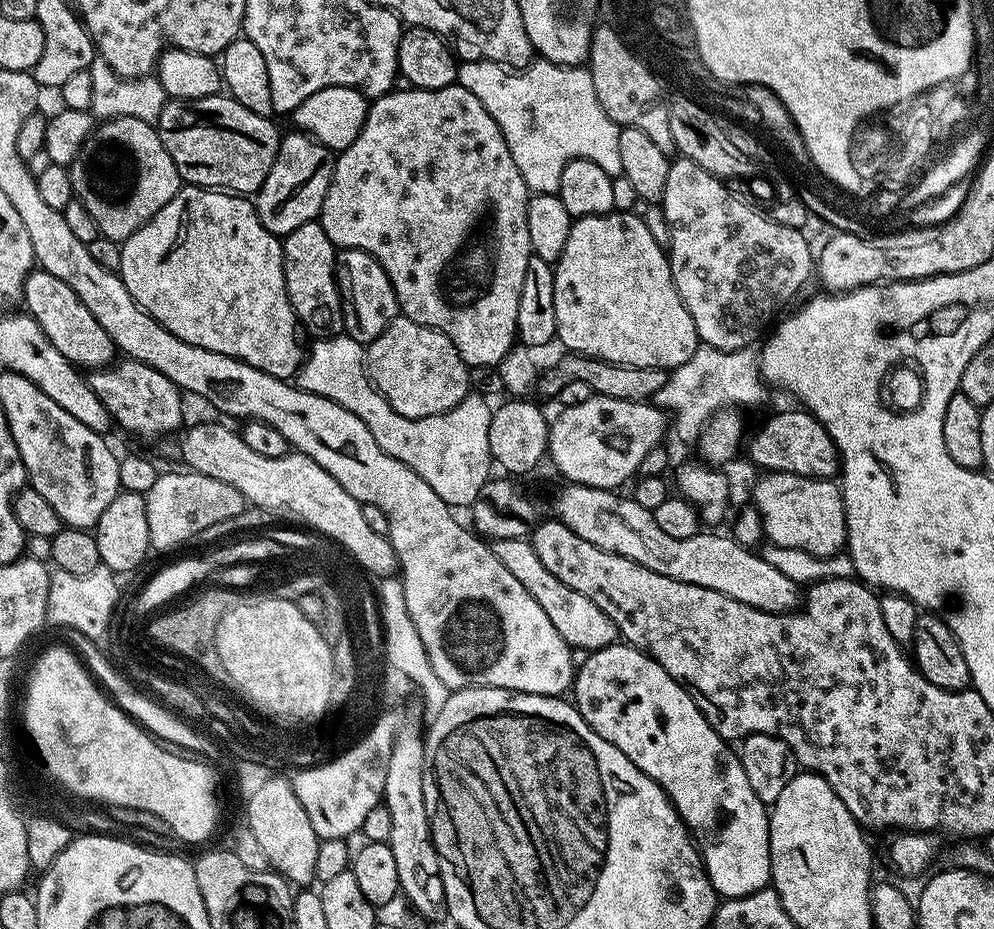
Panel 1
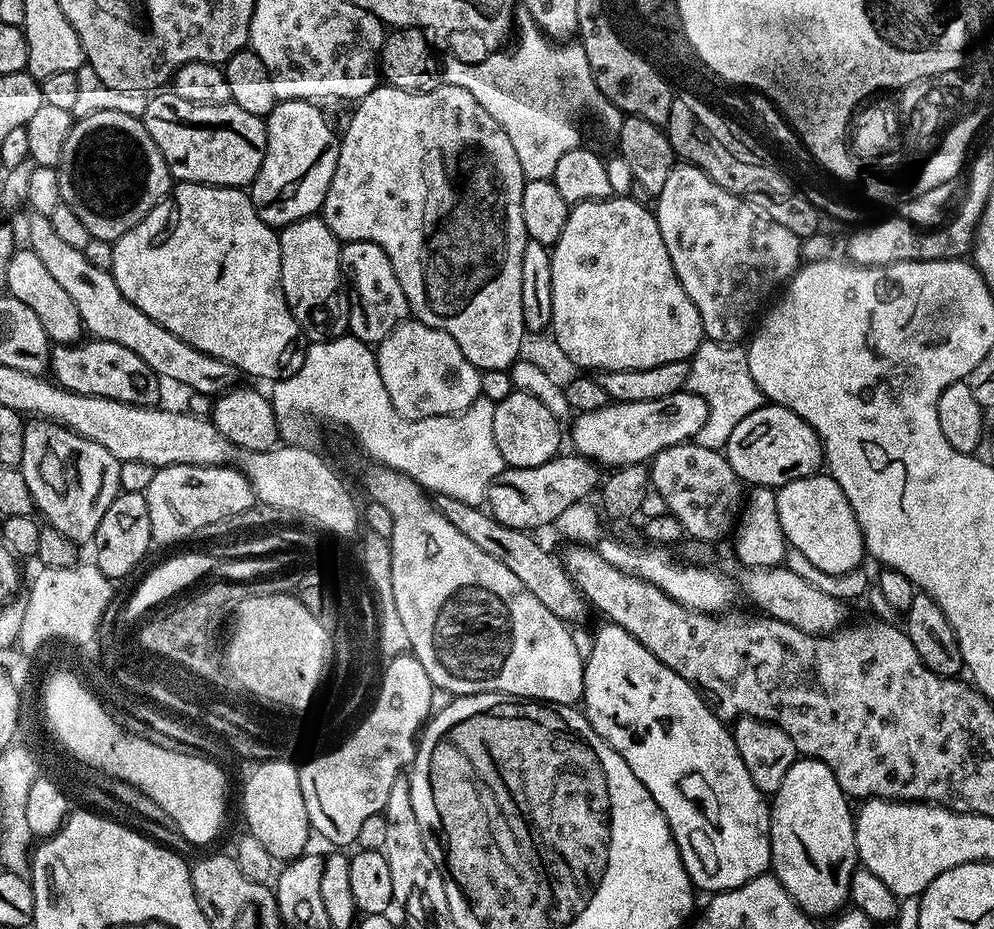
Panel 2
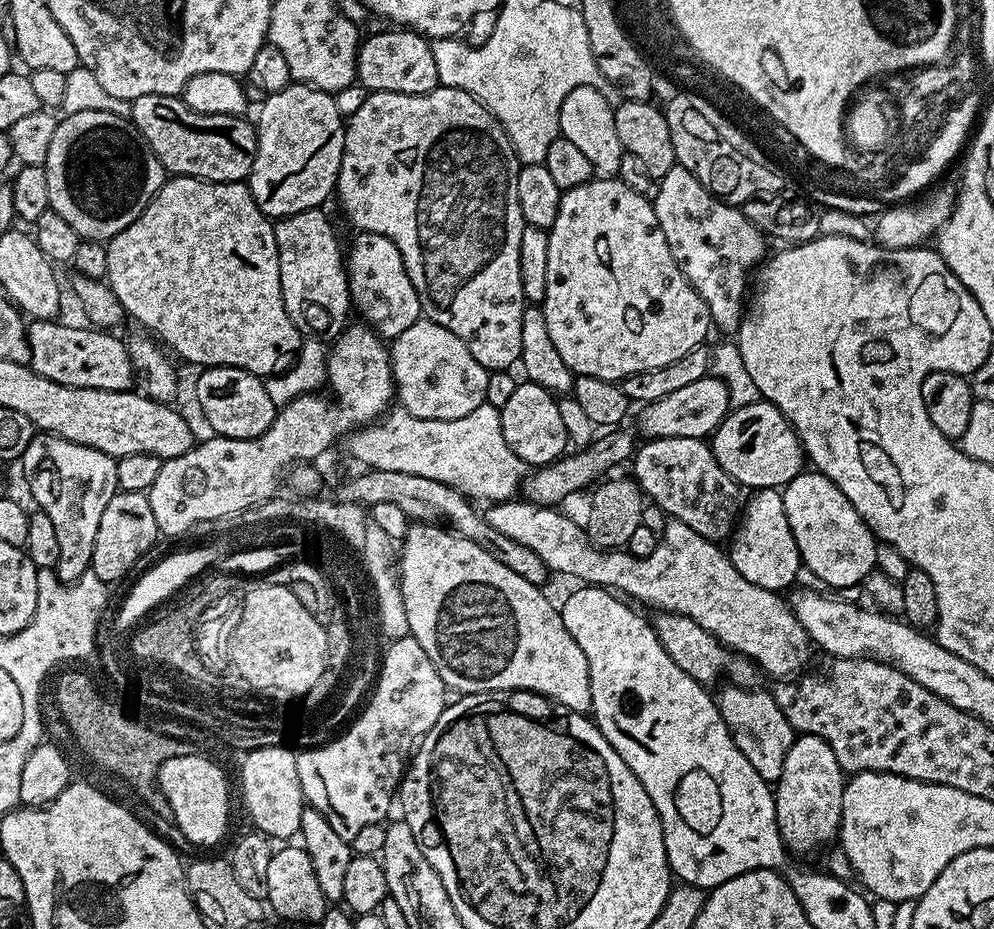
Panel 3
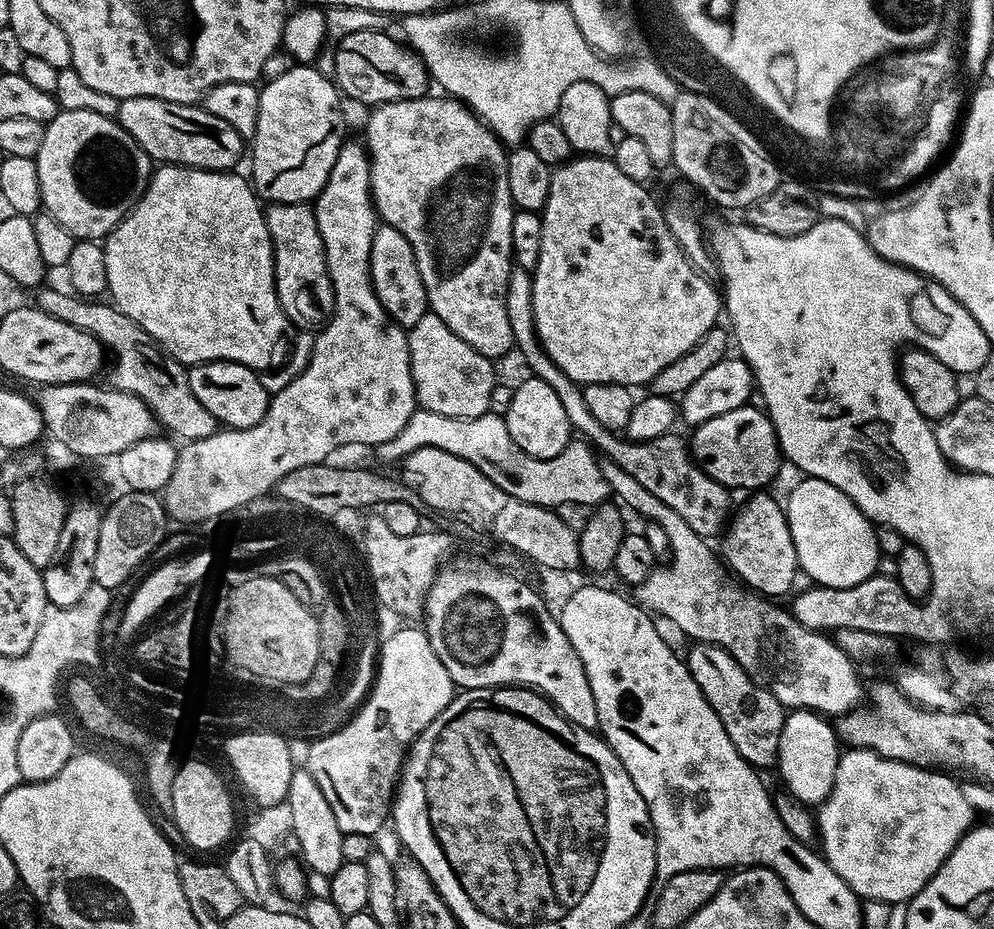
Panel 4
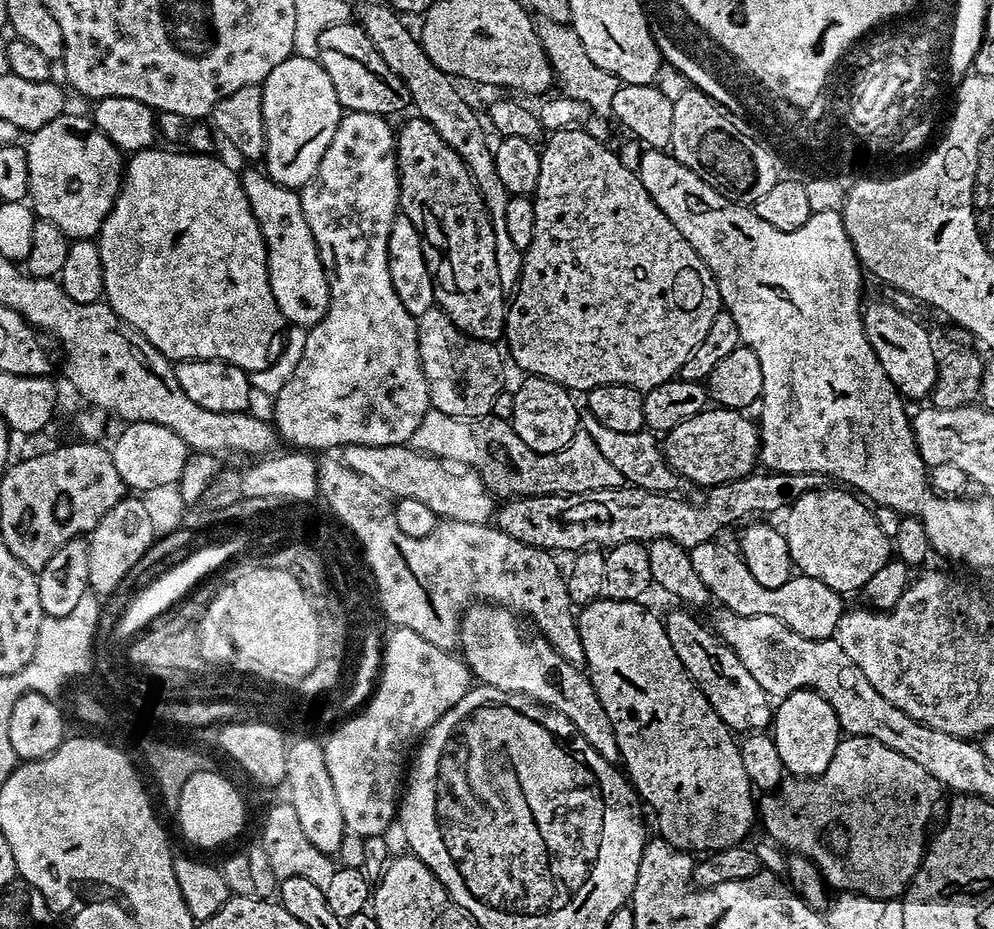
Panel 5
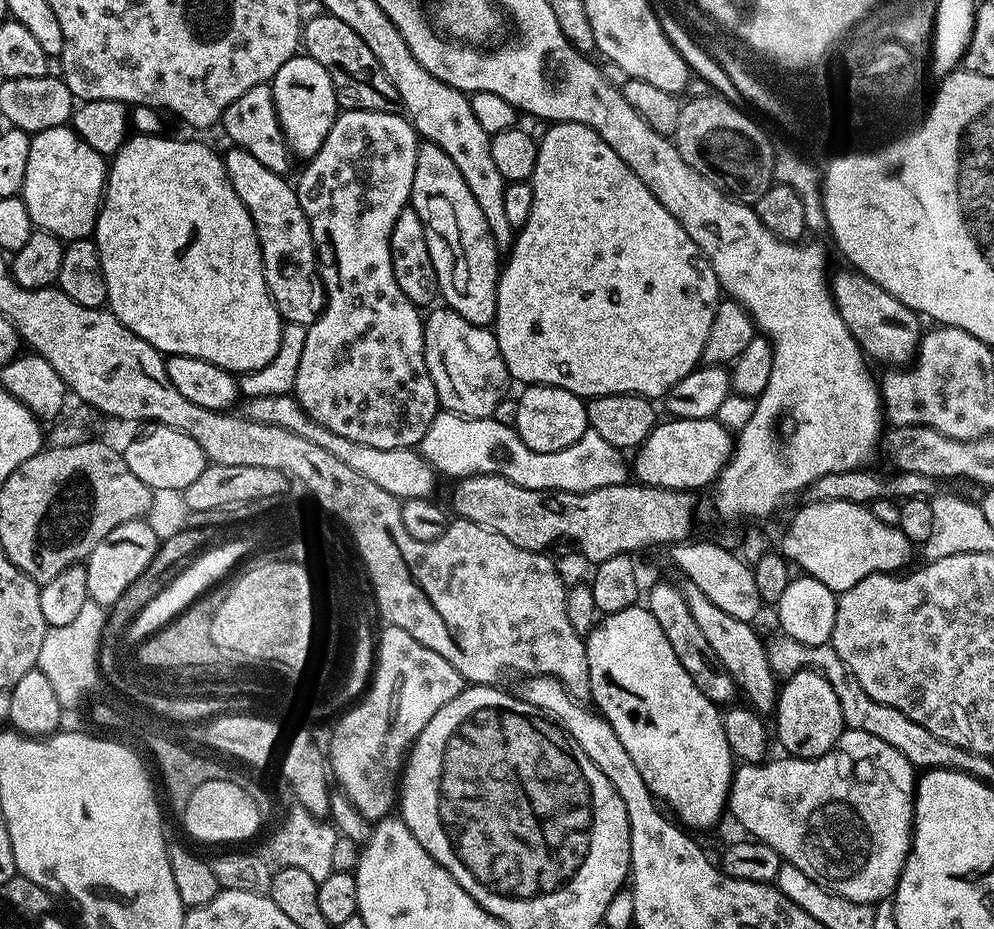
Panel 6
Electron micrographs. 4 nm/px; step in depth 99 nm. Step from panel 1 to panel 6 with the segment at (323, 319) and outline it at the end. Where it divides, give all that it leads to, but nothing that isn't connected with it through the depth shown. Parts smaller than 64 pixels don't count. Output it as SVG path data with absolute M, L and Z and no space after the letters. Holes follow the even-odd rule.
M235 146L229 147L229 149L229 152L225 151L222 156L224 169L230 178L230 186L234 186L234 194L238 194L238 198L242 198L242 206L246 206L256 227L258 242L262 250L266 286L269 294L272 295L272 301L276 303L276 309L287 323L305 326L312 324L324 313L326 297L316 262L316 247L312 244L310 222L298 202L295 187L291 183L287 184L284 181L287 179L281 173L266 170L266 166L262 166L262 162L258 162L258 158L254 158L254 154Z

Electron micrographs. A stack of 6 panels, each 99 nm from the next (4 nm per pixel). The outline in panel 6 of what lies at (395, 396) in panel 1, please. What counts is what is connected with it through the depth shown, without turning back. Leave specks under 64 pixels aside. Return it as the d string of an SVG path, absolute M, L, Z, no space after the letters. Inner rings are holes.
M436 306L432 312L423 317L424 322L424 357L426 370L430 374L430 382L434 382L434 390L440 399L440 408L454 412L457 416L467 416L474 420L491 417L498 402L505 399L504 392L510 385L508 367L502 358L502 350L498 350L495 331L491 327L483 328L474 322L466 322L462 314L458 314L447 306Z

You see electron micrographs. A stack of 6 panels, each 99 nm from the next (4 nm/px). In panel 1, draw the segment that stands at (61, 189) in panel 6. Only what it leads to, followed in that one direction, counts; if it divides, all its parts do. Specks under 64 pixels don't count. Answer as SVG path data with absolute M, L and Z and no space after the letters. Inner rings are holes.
M114 118L97 123L72 159L68 173L75 199L90 210L90 218L94 218L100 234L117 242L132 237L145 222L154 218L154 214L158 214L158 210L162 210L162 206L166 206L166 202L175 198L182 187L174 158L170 158L166 146L162 146L159 131L138 118Z

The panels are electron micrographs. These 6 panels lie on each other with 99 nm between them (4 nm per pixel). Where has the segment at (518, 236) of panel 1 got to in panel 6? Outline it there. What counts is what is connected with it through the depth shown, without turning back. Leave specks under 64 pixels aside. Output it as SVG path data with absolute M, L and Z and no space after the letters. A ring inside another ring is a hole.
M421 143L420 153L414 166L414 186L410 207L420 214L426 230L426 246L430 250L430 258L434 262L434 270L440 287L439 295L443 303L453 308L466 322L474 322L483 328L489 327L496 318L496 281L500 279L502 267L501 257L494 238L490 234L490 226L486 226L486 217L478 202L474 202L474 194L470 194L470 186L458 174L458 166L446 158L446 154L436 144Z

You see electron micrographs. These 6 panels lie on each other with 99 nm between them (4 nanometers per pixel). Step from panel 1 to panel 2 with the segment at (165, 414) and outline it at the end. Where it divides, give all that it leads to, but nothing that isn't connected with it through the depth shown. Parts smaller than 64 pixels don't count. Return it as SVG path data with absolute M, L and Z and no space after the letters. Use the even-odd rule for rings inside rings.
M85 339L75 344L62 344L50 352L50 376L68 392L83 396L101 396L123 404L155 405L159 398L159 380L154 370L126 346L109 340Z

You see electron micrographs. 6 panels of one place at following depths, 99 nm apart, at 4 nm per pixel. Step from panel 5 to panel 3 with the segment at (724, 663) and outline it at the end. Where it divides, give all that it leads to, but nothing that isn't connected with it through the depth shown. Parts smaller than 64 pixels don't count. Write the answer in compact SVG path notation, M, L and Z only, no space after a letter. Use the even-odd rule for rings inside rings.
M727 686L715 697L716 707L722 714L722 722L730 730L730 738L734 738L734 746L746 754L746 762L758 770L763 780L775 782L780 779L782 766L786 762L786 754L790 750L794 733L790 722L786 722L786 714L778 706L775 695L771 691L760 692L756 688L737 688Z

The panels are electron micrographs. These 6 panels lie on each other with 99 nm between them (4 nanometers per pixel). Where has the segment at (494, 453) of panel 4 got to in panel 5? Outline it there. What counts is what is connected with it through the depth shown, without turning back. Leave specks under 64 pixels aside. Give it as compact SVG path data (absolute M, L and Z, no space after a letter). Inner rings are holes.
M429 410L420 423L420 429L412 435L410 444L413 449L422 450L426 456L439 457L453 465L462 464L456 466L467 466L481 477L489 490L496 494L501 492L504 498L558 496L625 487L622 474L618 474L618 470L603 457L598 446L594 446L583 430L577 431L575 438L561 452L538 454L530 450L522 438L518 438L507 420L467 420Z

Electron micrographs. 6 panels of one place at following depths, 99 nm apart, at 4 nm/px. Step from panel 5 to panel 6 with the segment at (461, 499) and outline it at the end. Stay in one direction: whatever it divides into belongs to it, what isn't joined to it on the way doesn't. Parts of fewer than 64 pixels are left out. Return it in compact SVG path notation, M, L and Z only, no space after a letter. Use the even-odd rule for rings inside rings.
M295 395L286 396L250 396L243 401L242 415L250 422L262 422L266 426L282 426L282 430L290 430L290 434L298 434L298 438L306 438L327 450L334 458L341 459L350 469L362 474L364 478L375 482L382 490L399 500L410 498L430 498L438 481L437 473L419 451L411 448L395 448L394 450L378 450L376 447L362 446L341 435L328 431L320 423L314 422L296 401Z

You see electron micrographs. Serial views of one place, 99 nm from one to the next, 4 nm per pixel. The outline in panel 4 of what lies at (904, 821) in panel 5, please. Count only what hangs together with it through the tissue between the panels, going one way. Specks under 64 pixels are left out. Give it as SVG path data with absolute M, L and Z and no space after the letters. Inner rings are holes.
M848 748L841 755L838 770L834 774L832 792L824 799L823 804L819 805L814 819L818 829L818 844L822 849L824 859L836 871L838 878L842 878L842 882L846 882L846 886L850 886L850 890L854 890L857 896L865 901L880 900L888 905L902 904L913 900L922 890L922 886L926 886L926 882L930 882L930 878L934 878L934 874L938 874L938 870L946 862L946 858L952 853L954 846L958 846L958 842L974 824L974 819L972 820L974 811L970 802L966 802L966 794L961 781L951 780L948 776L951 775L947 771L920 768L916 764L887 760L878 755L877 752L871 752L865 748Z

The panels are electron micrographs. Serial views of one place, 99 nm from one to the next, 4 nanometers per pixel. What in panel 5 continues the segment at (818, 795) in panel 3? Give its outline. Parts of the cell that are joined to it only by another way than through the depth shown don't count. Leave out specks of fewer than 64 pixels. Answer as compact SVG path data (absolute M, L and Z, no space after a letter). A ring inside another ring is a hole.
M810 688L785 696L775 705L770 735L778 746L785 773L792 778L815 778L823 774L842 739L838 714L834 714L826 698Z

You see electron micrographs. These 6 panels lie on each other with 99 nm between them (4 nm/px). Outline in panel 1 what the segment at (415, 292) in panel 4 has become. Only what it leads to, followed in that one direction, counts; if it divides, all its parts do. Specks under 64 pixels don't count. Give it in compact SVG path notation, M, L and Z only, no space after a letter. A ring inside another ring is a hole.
M342 248L337 251L336 285L342 302L343 335L354 338L354 342L365 346L372 344L400 312L394 286L386 270L382 270L378 258L366 254L366 250Z

